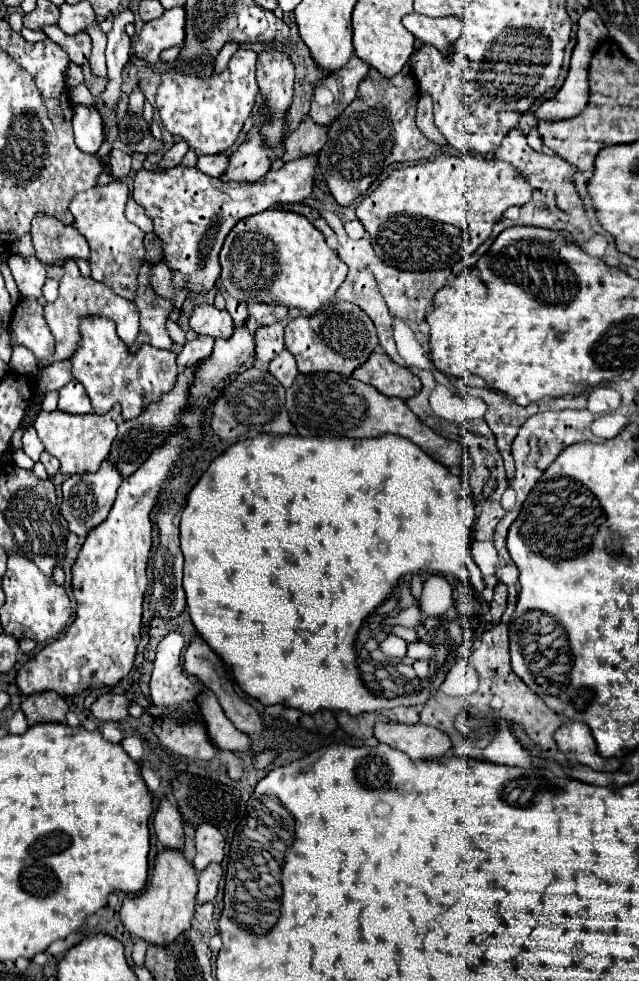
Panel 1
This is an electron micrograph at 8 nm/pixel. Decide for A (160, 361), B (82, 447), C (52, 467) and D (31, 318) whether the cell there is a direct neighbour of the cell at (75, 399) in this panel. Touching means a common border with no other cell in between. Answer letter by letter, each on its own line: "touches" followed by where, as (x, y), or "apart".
A: touches (86, 393)
B: touches (74, 413)
C: apart
D: apart

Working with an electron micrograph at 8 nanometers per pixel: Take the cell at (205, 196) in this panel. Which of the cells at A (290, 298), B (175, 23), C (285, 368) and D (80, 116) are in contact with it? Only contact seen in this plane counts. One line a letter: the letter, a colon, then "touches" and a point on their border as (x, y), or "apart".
A: touches (227, 235)
B: apart
C: apart
D: apart

